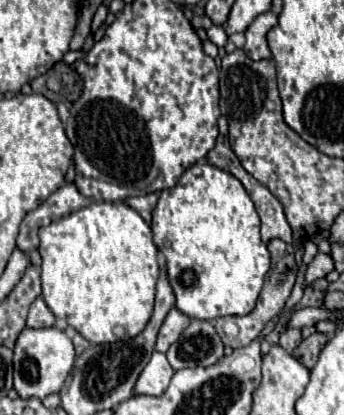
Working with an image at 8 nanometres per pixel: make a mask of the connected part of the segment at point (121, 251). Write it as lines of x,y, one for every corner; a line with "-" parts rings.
92,203
40,229
42,255
42,297
58,319
66,319
84,339
97,345
133,339
144,331
158,281
158,247
152,241
150,225
124,203

